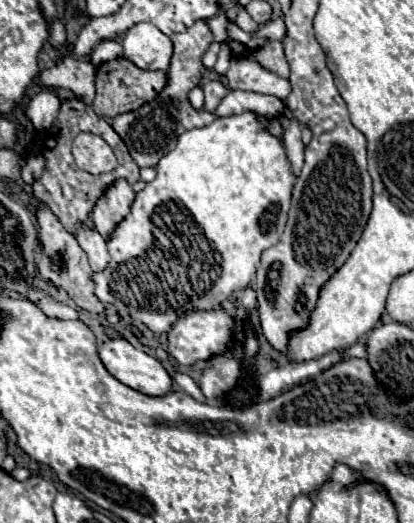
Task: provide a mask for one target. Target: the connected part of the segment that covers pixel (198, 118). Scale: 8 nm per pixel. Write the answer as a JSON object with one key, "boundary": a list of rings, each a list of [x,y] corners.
{"boundary":[[[198,20],[194,23],[194,27],[190,27],[186,33],[174,33],[170,39],[174,43],[174,55],[172,55],[170,69],[168,69],[168,83],[162,89],[162,93],[152,103],[142,105],[138,111],[130,111],[130,113],[108,119],[110,127],[126,143],[126,147],[138,167],[156,167],[158,161],[166,153],[170,153],[170,149],[174,149],[178,137],[184,131],[194,129],[194,127],[204,127],[216,119],[214,113],[196,111],[188,101],[190,89],[198,87],[202,81],[202,73],[204,73],[202,55],[206,53],[206,47],[214,41],[212,31],[208,29],[205,21]]]}

